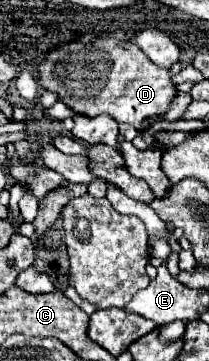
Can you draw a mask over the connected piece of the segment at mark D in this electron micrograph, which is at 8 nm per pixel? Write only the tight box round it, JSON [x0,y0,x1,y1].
[38,37,176,127]

